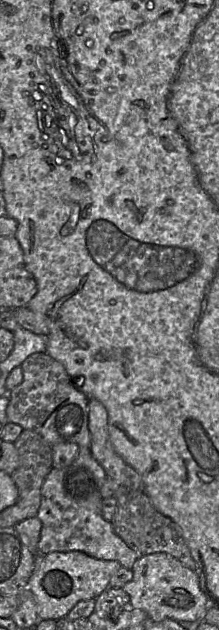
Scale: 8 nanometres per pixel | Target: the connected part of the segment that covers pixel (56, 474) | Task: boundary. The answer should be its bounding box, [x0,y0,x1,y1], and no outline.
[37,447,139,569]

